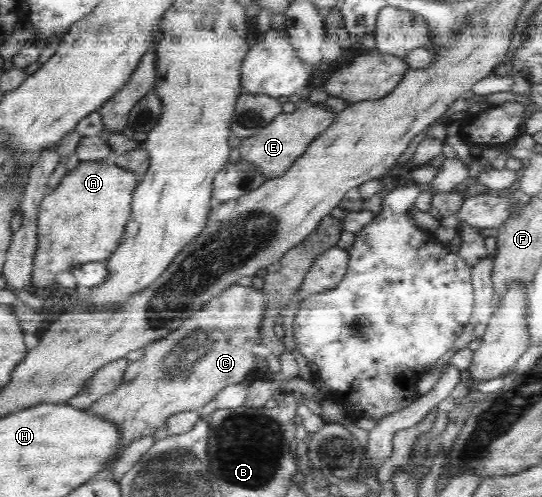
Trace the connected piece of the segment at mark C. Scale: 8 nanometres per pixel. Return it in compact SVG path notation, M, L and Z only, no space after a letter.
M239 283L229 286L183 322L179 329L165 336L165 339L146 344L145 354L139 360L130 362L123 382L120 382L114 391L88 406L89 410L95 410L95 414L103 414L103 418L115 418L115 422L123 426L124 449L133 440L153 436L159 429L167 428L166 420L173 413L197 410L209 405L225 386L241 382L252 372L256 356L251 352L251 348L257 346L262 338L261 327L266 317L267 296L265 290L255 290L251 286L245 288Z

